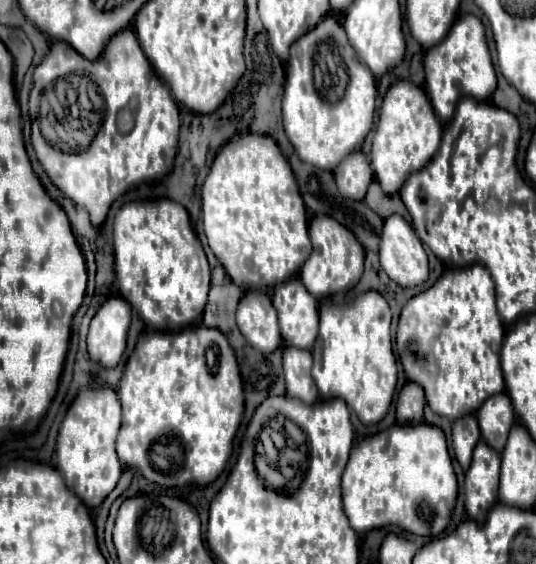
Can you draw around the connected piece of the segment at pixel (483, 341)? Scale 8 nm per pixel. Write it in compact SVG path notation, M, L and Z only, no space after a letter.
M466 265L444 271L436 283L414 295L400 313L396 349L410 381L422 385L430 409L448 419L476 413L486 397L504 391L498 353L504 325L496 311L494 281L484 265Z

